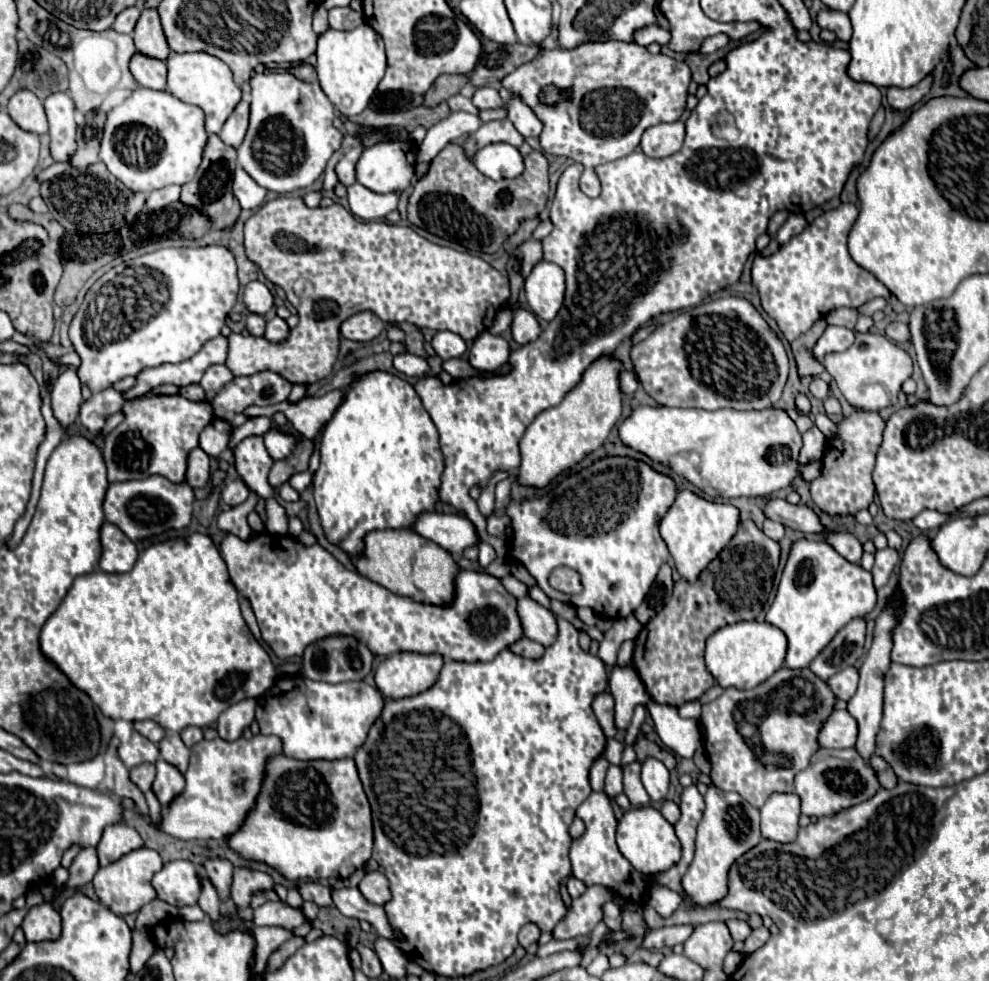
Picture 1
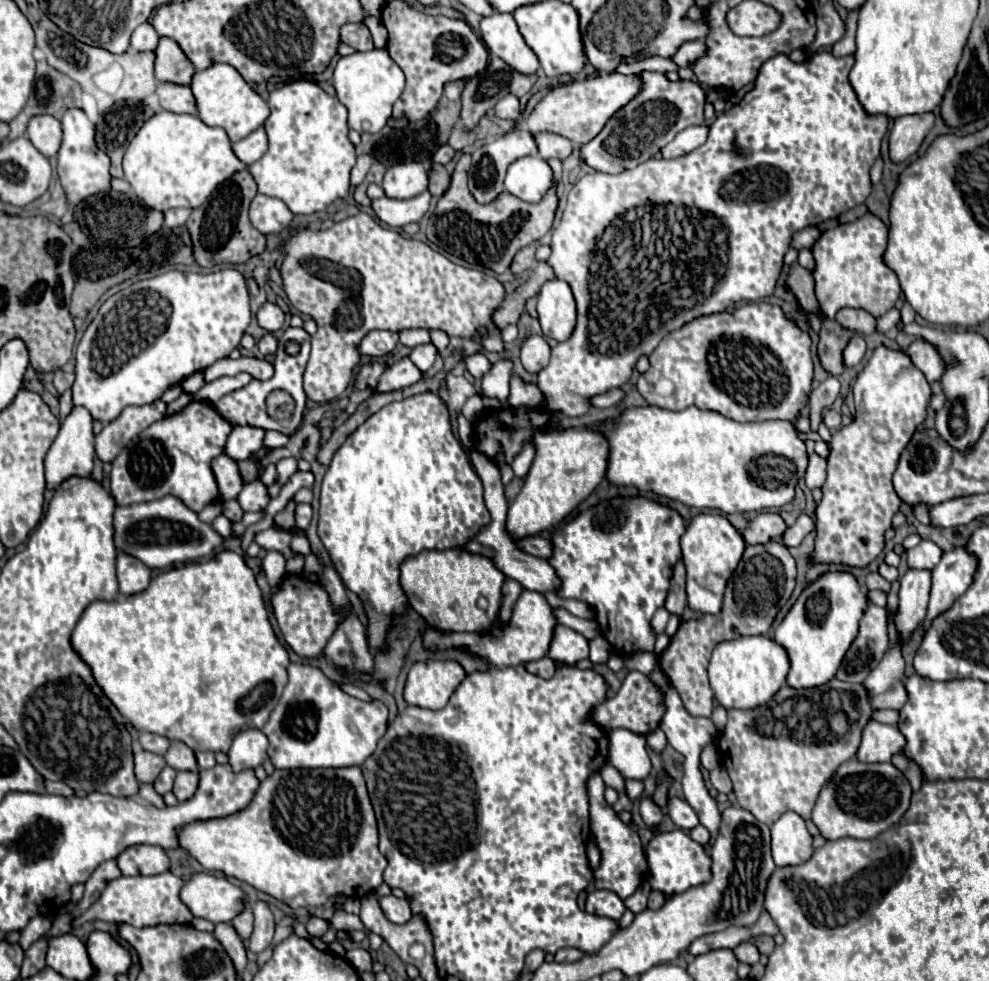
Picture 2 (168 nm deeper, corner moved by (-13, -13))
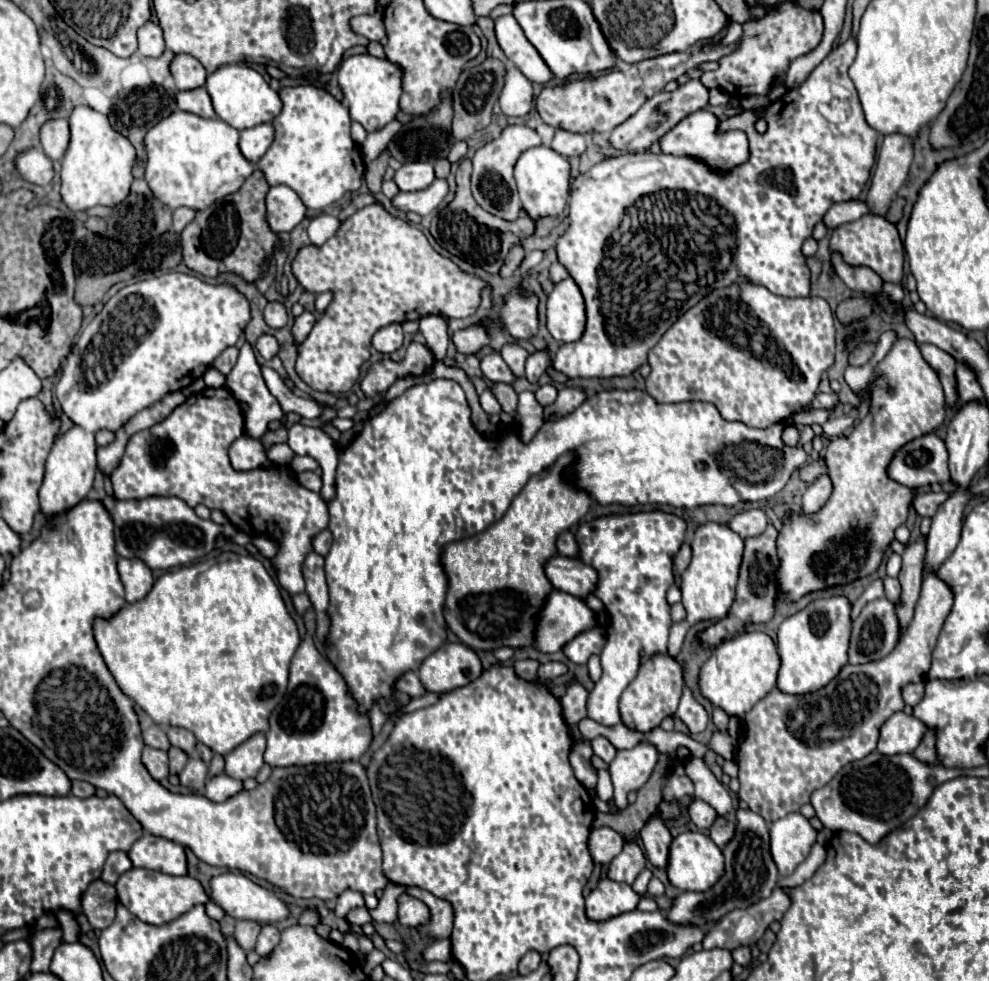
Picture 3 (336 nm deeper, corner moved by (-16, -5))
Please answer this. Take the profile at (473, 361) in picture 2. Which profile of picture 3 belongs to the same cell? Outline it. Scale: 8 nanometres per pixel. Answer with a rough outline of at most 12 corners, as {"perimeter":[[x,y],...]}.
{"perimeter":[[496,352],[482,358],[482,372],[490,382],[516,382]]}

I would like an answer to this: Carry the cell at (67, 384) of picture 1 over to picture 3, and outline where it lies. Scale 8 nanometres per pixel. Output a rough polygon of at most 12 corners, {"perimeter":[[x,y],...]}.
{"perimeter":[[72,426],[46,460],[40,512],[54,520],[86,498],[94,434]]}

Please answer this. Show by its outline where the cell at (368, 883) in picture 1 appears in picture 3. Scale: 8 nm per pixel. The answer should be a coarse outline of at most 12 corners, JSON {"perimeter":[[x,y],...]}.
{"perimeter":[[402,894],[398,898],[398,920],[412,928],[430,920],[424,902]]}

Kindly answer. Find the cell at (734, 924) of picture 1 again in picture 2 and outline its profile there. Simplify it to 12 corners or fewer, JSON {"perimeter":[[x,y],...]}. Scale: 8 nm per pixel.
{"perimeter":[[739,944],[735,956],[745,964],[759,962],[755,944]]}

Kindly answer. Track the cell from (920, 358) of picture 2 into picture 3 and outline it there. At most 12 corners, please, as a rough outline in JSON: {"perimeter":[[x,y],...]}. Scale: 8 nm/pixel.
{"perimeter":[[920,344],[924,360],[938,372],[950,408],[958,402],[956,360],[934,344]]}

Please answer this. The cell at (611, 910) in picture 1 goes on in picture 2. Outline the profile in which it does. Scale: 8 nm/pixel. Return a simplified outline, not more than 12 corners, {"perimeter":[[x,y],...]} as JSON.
{"perimeter":[[593,890],[585,910],[619,920],[625,912],[615,892]]}

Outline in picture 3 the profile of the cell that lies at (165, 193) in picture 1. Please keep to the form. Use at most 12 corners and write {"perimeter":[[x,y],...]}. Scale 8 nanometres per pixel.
{"perimeter":[[174,210],[174,230],[180,234],[192,220],[194,210]]}

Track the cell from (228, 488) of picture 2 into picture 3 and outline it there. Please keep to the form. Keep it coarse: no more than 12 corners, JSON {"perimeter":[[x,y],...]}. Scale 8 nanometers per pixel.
{"perimeter":[[252,436],[230,446],[236,470],[254,470],[266,462],[266,448]]}

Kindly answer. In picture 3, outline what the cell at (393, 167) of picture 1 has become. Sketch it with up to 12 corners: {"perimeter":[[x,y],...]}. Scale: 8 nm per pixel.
{"perimeter":[[404,164],[394,182],[400,190],[424,190],[434,182],[432,164]]}

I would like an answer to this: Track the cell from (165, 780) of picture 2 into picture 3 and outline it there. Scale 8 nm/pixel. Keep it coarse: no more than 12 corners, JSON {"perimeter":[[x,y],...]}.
{"perimeter":[[170,748],[170,772],[180,774],[190,756],[180,748]]}

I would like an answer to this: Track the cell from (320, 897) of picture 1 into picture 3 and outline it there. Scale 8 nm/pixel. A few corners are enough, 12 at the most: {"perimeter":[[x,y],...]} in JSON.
{"perimeter":[[352,908],[346,920],[362,926],[370,922],[370,912],[366,908]]}

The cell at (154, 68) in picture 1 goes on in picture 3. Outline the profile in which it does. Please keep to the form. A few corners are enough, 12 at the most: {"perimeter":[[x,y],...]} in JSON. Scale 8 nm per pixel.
{"perimeter":[[206,88],[176,92],[178,108],[216,118]]}

